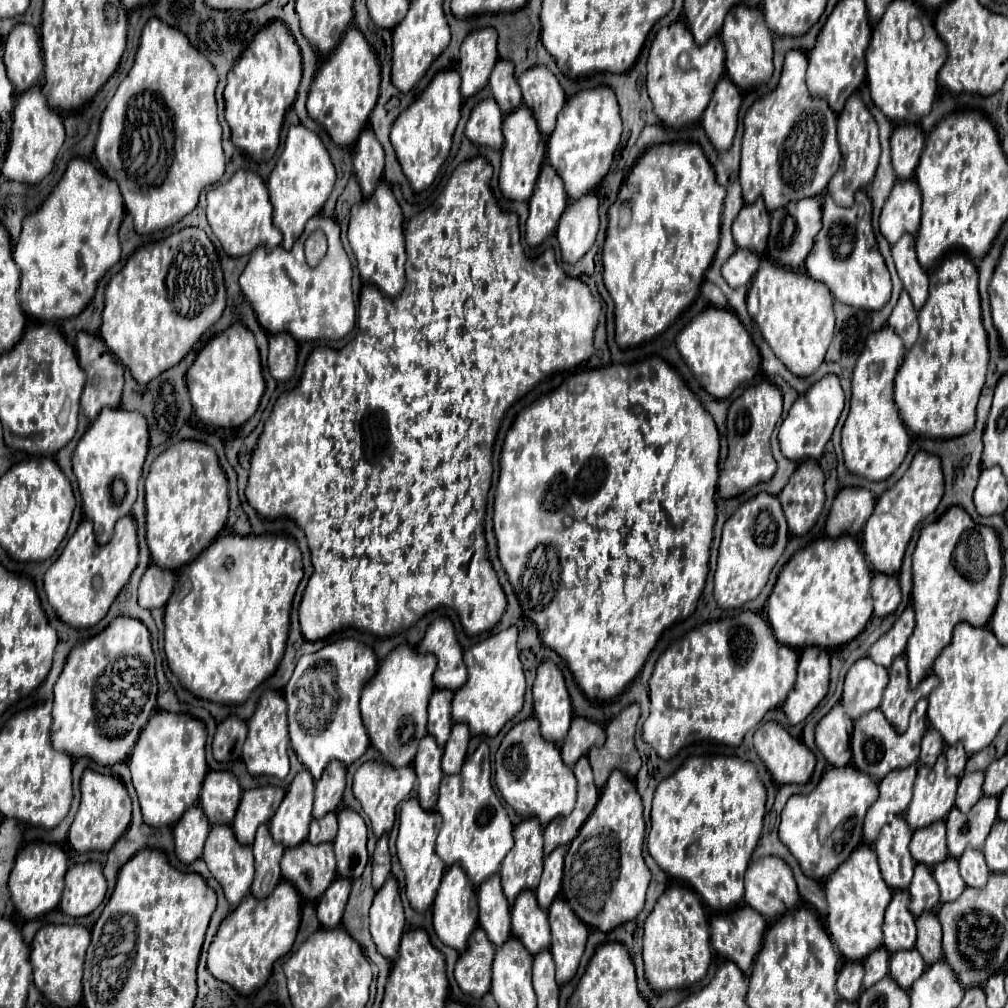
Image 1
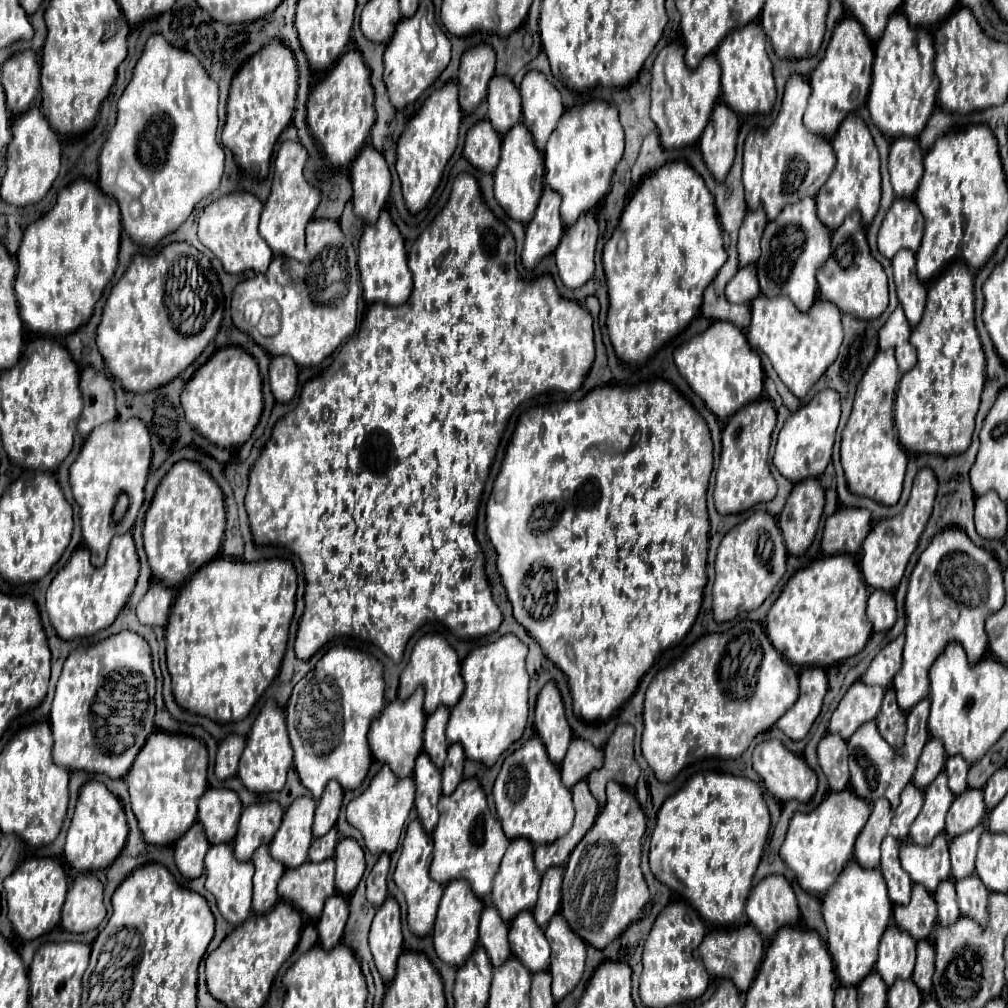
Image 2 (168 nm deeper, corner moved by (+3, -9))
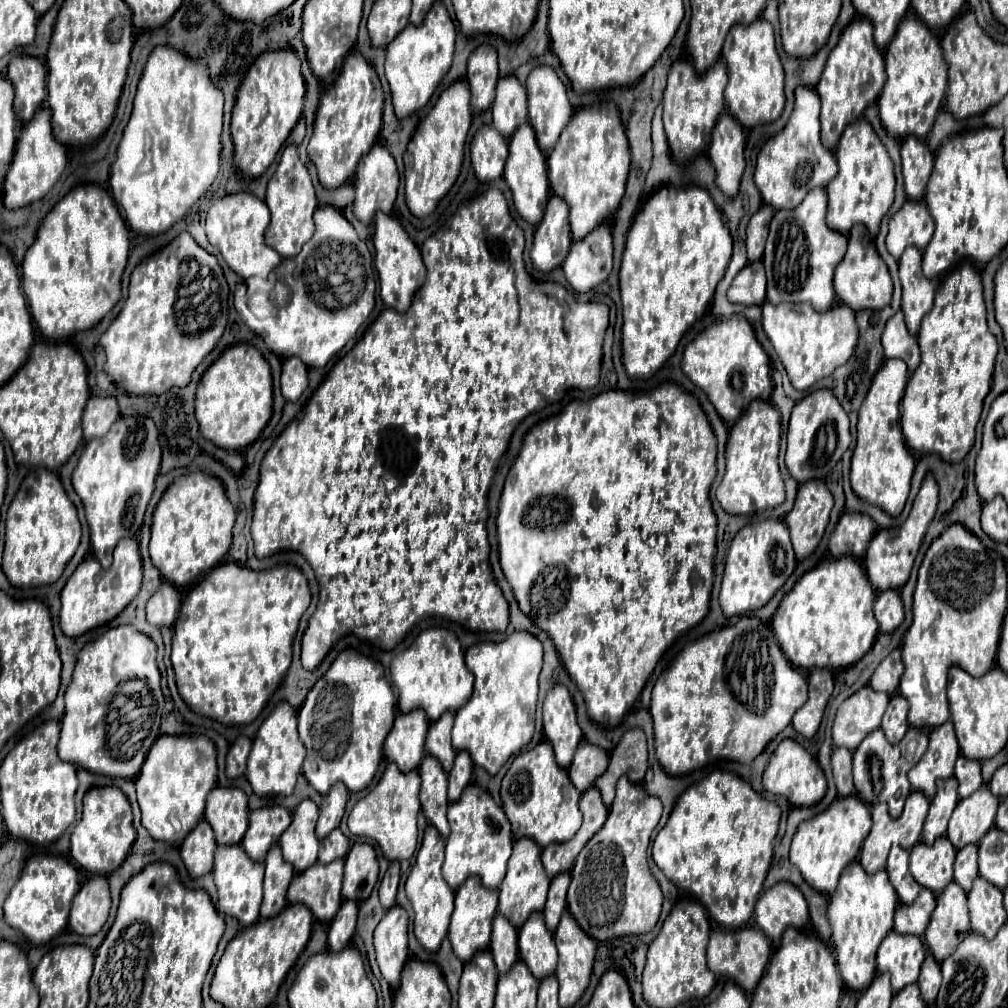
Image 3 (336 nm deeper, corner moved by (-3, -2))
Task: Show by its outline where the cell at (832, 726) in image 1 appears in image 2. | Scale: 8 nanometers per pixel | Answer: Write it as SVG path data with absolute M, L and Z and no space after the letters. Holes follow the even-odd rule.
M827 734L817 748L819 766L829 780L833 792L841 792L849 786L849 766L847 766L847 744L837 734Z

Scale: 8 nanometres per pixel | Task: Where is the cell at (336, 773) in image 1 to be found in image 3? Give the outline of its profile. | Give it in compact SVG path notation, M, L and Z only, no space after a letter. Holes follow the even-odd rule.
M335 783L327 797L323 797L321 803L321 815L317 821L317 837L327 837L335 827L339 827L341 817L345 813L345 803L349 799L349 789L343 787L343 783Z

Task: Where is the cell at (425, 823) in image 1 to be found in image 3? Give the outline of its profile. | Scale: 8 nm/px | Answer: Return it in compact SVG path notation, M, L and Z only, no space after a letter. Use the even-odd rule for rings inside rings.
M427 825L425 833L423 833L421 847L417 851L417 857L415 857L415 865L411 867L411 871L407 875L407 881L405 881L405 893L407 893L407 897L409 897L411 905L413 905L413 911L415 911L415 921L413 921L415 929L413 931L415 931L417 941L427 951L437 951L439 949L443 937L447 935L449 917L451 917L451 911L453 911L455 891L441 877L443 847L445 847L445 841L439 835L439 831L433 825Z

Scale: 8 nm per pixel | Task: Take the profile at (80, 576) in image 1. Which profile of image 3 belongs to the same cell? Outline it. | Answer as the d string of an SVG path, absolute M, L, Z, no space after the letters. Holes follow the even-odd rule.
M133 537L121 539L115 547L115 561L108 569L103 569L95 557L85 557L75 573L69 577L61 591L61 613L59 623L67 637L83 635L89 629L95 629L99 625L109 623L113 617L117 617L139 593L141 587L141 553L139 545ZM115 579L115 581L113 581Z

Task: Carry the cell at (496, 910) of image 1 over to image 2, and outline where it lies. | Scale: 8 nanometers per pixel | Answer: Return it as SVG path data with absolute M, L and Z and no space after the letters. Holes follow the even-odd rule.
M487 906L481 914L479 942L485 948L493 968L499 968L511 956L507 934L509 934L509 924L501 920L495 906Z

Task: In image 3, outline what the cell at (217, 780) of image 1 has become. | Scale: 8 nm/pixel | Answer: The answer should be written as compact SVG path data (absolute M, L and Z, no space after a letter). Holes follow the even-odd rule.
M215 787L207 795L205 819L215 831L219 845L241 843L249 827L247 795L239 787Z

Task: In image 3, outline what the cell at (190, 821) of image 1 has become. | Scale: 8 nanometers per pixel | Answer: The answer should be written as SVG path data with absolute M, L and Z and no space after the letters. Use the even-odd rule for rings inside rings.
M203 819L183 841L181 857L191 877L203 877L213 867L213 853L217 849L215 833L211 825Z

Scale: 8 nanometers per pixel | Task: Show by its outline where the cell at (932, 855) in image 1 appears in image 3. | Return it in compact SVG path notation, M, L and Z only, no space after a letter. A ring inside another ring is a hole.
M947 837L935 839L933 845L917 843L909 849L909 871L921 887L935 891L937 895L953 881L955 847Z

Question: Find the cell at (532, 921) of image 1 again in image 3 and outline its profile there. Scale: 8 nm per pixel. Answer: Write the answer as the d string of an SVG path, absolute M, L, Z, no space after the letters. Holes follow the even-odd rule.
M531 913L525 925L519 929L519 957L537 979L555 973L557 949L553 933L545 927L541 913Z

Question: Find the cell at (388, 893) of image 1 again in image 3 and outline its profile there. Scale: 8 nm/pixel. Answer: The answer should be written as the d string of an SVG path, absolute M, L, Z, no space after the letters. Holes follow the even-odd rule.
M393 905L375 929L377 963L385 981L397 989L401 969L407 961L407 913L401 905Z

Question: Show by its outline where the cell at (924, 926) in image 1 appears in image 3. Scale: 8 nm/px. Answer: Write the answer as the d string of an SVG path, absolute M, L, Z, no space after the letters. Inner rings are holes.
M931 953L925 957L925 961L921 965L921 973L919 973L917 985L921 987L921 995L923 995L925 1003L933 1003L937 993L939 993L941 971L939 971L939 963L935 963L935 959L931 959Z

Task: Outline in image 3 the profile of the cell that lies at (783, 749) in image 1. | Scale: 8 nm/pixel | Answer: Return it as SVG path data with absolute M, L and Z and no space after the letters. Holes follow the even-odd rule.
M783 739L777 749L771 753L769 757L769 765L763 773L763 787L773 793L773 795L781 795L785 797L789 803L797 805L797 807L807 807L807 805L815 805L819 803L819 799L823 799L825 791L827 791L827 783L825 783L825 775L823 769L819 767L817 759L813 755L809 755L797 741L793 739Z

